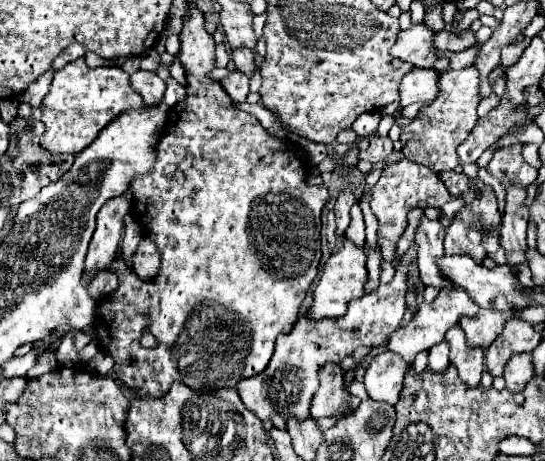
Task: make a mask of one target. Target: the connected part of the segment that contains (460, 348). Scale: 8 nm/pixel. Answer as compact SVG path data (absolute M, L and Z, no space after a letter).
M460 326L448 330L446 340L450 342L450 362L458 368L460 378L470 386L480 384L480 376L484 372L484 350L468 348Z

